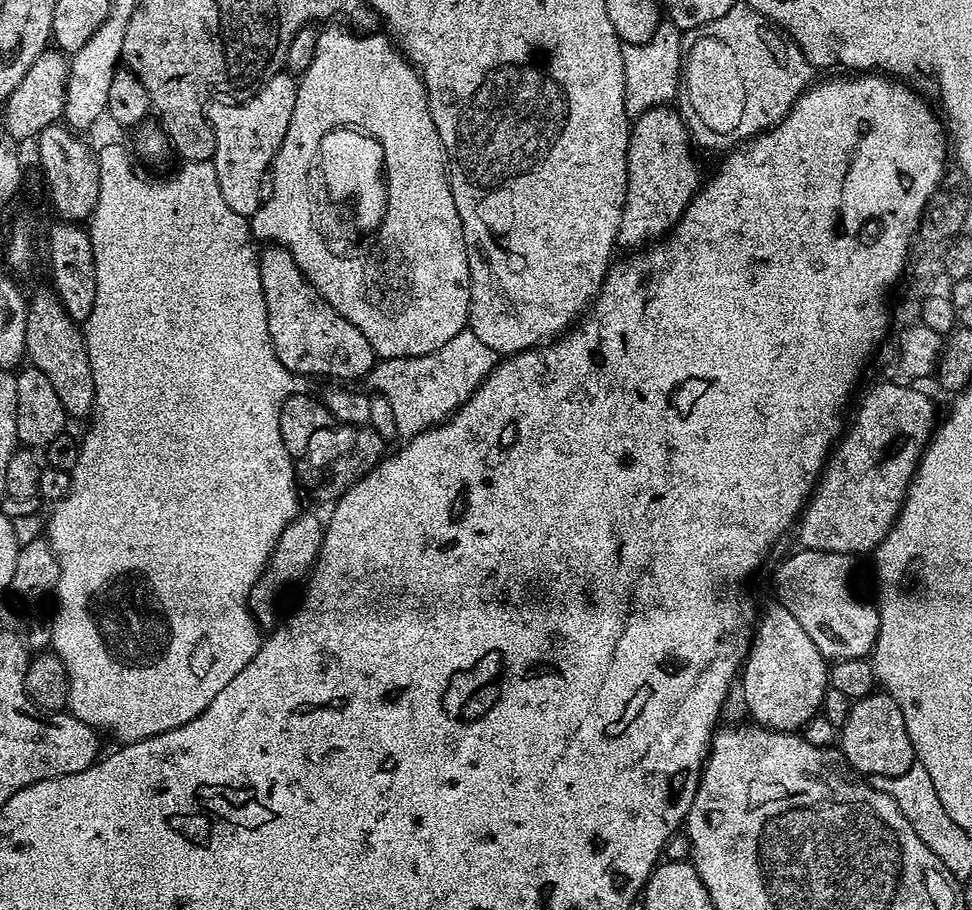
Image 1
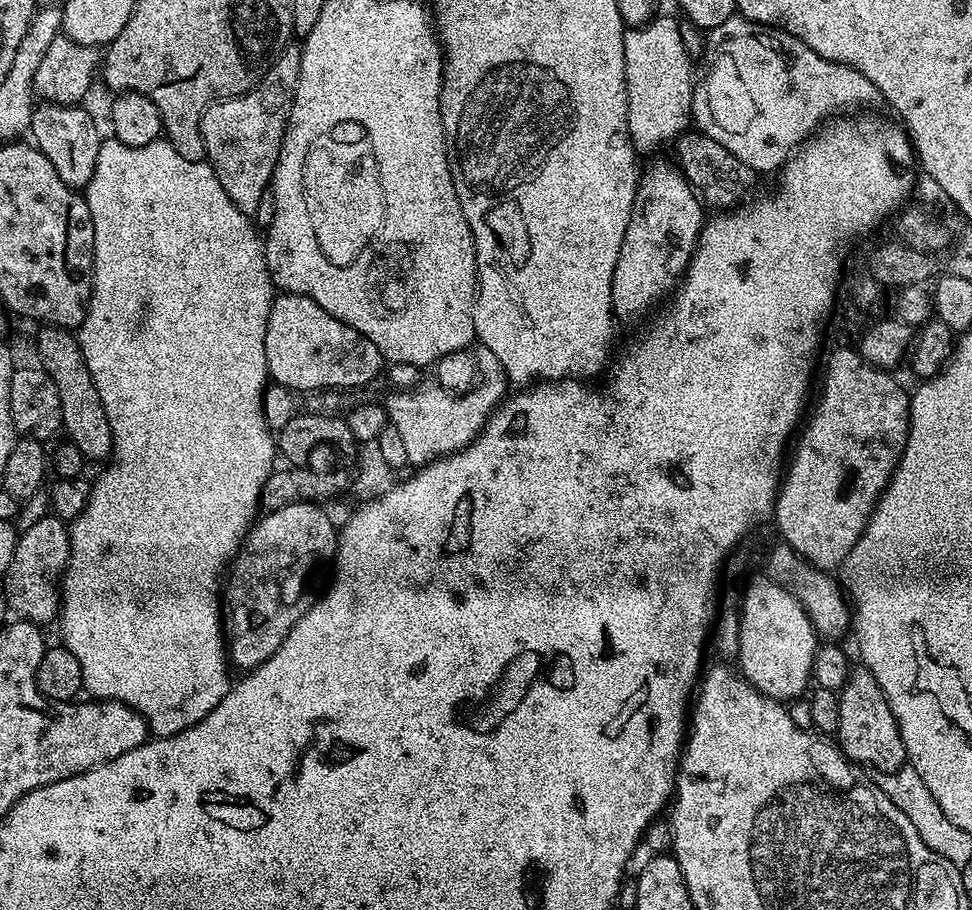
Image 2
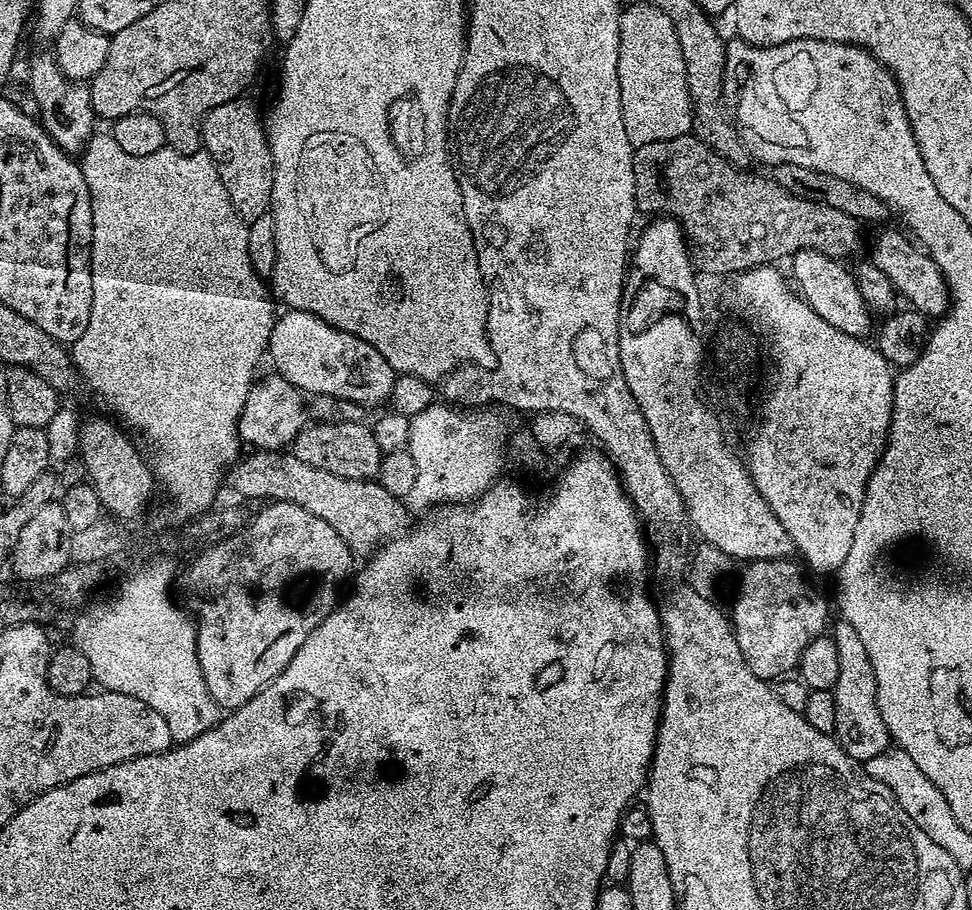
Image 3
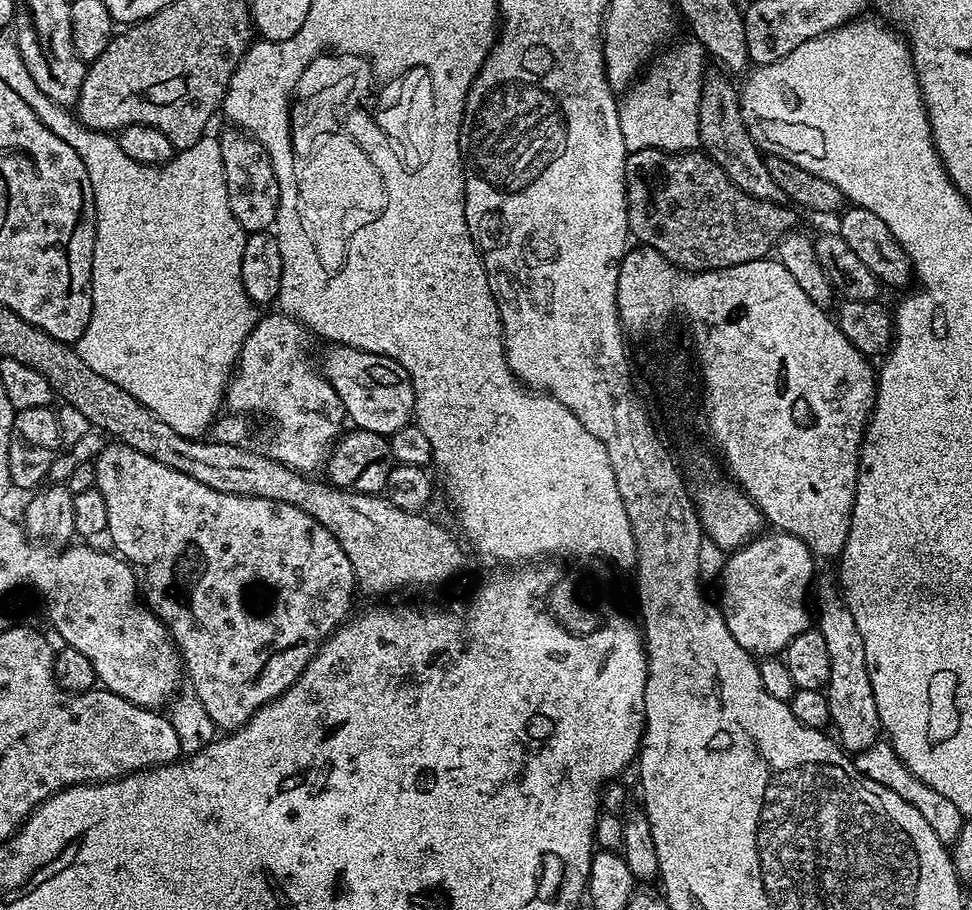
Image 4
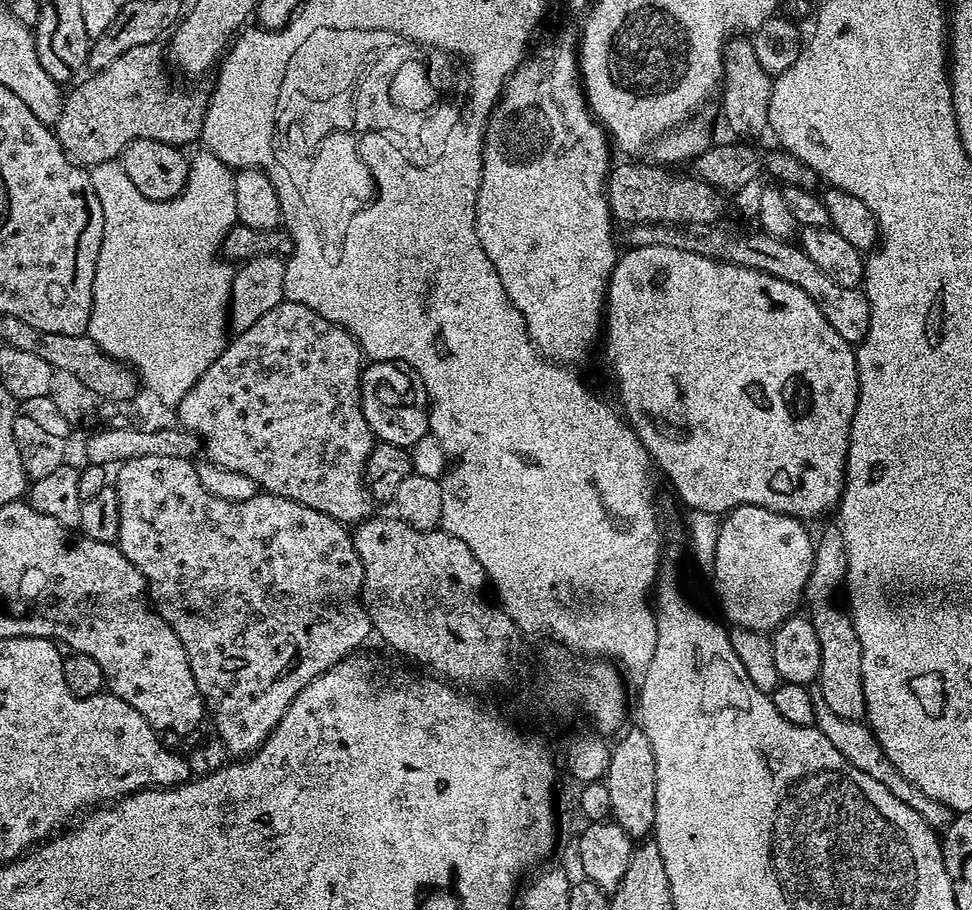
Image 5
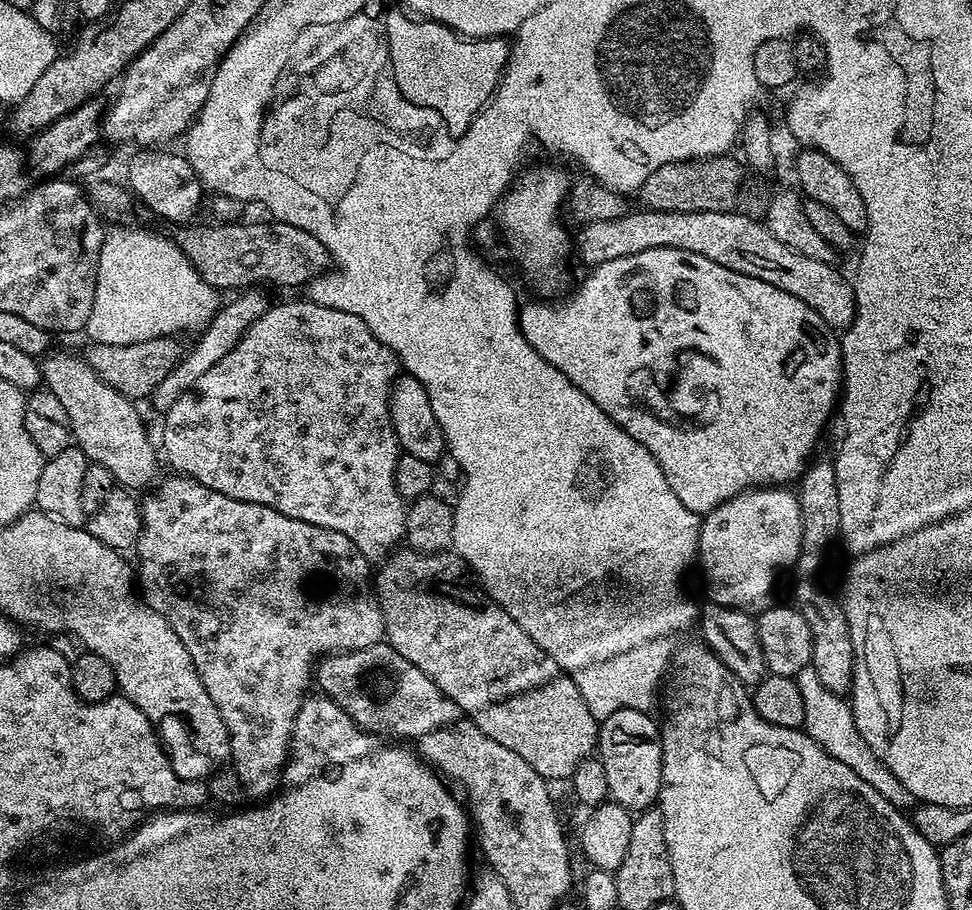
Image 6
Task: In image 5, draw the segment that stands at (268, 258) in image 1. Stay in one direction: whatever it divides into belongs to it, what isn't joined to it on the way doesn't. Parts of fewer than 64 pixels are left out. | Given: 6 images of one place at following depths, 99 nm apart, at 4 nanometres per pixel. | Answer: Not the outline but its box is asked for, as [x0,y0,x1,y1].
[360,360,429,450]

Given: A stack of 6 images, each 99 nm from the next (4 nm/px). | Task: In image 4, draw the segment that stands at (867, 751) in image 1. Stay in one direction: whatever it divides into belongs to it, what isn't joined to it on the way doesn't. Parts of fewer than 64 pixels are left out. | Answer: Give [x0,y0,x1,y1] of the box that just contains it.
[814,584,882,754]

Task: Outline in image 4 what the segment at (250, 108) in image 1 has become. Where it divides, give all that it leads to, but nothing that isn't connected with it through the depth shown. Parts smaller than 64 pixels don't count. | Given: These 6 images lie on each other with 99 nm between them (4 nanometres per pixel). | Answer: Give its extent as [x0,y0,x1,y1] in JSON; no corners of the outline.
[219,126,280,233]

